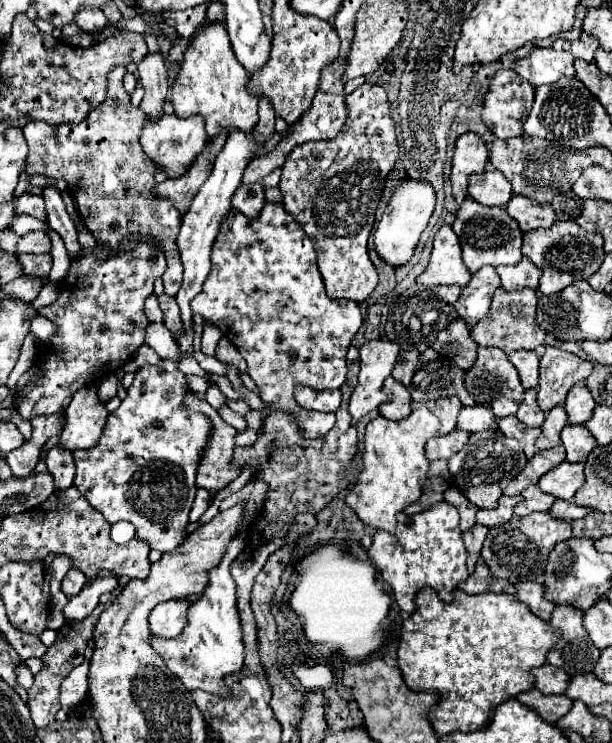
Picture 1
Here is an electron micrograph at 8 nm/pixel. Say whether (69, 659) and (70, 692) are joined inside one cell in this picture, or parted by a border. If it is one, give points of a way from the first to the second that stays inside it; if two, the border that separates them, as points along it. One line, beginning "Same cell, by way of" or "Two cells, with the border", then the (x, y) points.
Two cells, with the border (62, 710), (60, 704), (61, 683), (71, 674), (73, 669), (84, 663), (85, 650), (89, 640), (92, 639)

